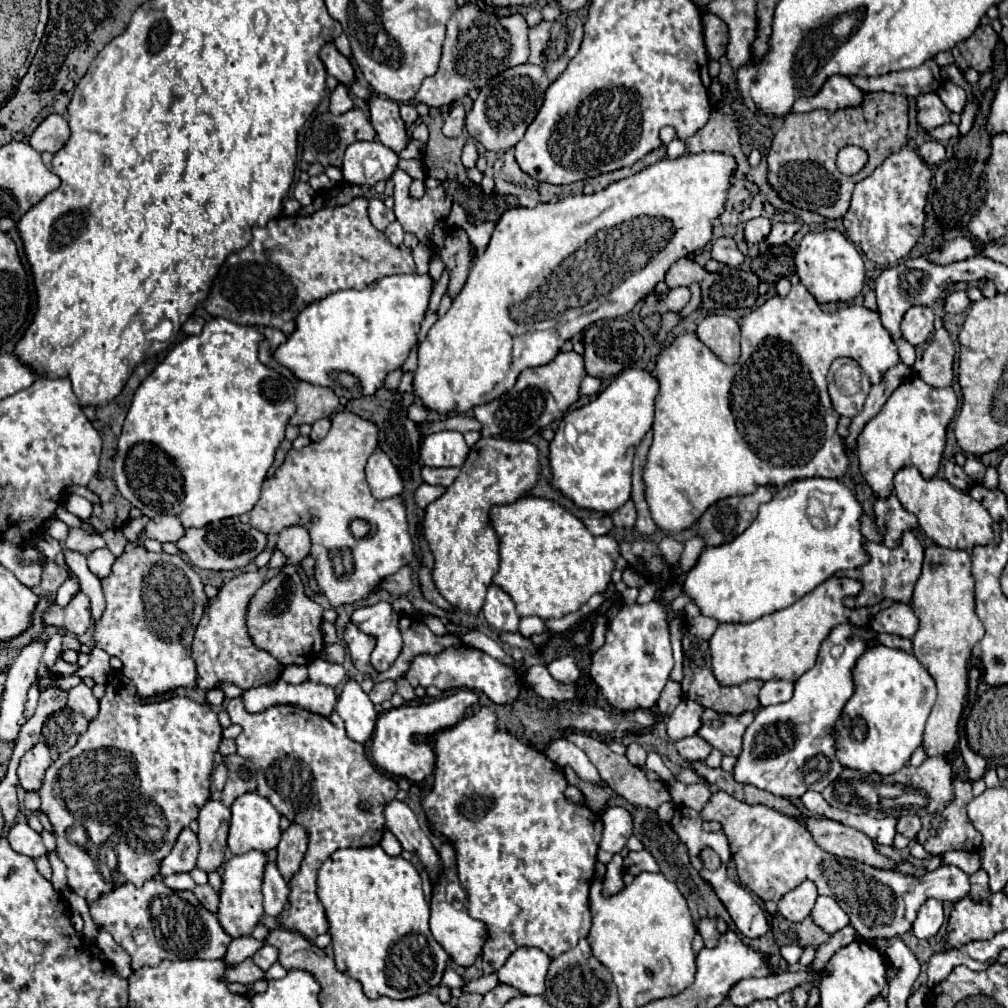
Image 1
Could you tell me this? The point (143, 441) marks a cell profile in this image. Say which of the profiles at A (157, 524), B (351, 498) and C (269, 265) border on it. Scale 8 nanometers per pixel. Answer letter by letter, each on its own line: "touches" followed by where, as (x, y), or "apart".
A: touches (171, 514)
B: touches (258, 498)
C: touches (235, 321)

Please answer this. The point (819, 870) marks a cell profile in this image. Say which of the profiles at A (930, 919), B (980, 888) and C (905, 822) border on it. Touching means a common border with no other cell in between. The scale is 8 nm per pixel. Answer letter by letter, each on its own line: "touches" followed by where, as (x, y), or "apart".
A: touches (921, 905)
B: touches (969, 884)
C: apart

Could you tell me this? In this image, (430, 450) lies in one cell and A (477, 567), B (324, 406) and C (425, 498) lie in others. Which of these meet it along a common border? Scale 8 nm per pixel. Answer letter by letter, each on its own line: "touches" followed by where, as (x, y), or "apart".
A: touches (466, 457)
B: apart
C: apart

